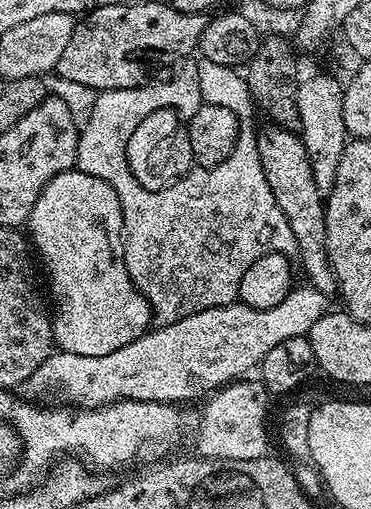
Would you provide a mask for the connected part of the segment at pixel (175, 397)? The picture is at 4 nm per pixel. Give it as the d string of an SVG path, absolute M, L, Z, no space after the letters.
M307 284L297 285L286 296L286 300L282 300L282 304L274 304L274 308L250 308L243 304L233 304L231 306L215 306L214 308L206 308L202 312L194 312L194 316L186 316L182 320L178 320L174 324L166 324L165 326L157 325L155 328L149 328L142 336L138 336L138 340L134 340L134 344L126 344L126 348L118 348L118 352L110 352L106 356L74 356L63 352L53 352L48 355L37 370L29 376L27 382L24 383L22 390L25 395L36 396L32 394L56 394L60 390L60 394L65 403L71 404L76 408L95 408L98 406L109 406L111 402L171 402L173 404L185 404L191 398L203 399L205 396L211 395L220 389L221 386L227 385L229 382L240 380L245 377L247 370L255 371L259 367L263 358L272 348L277 347L282 341L290 339L290 337L302 337L307 335L310 328L314 328L314 324L318 324L318 320L322 320L322 316L329 313L329 299L322 292L318 292L312 286Z

